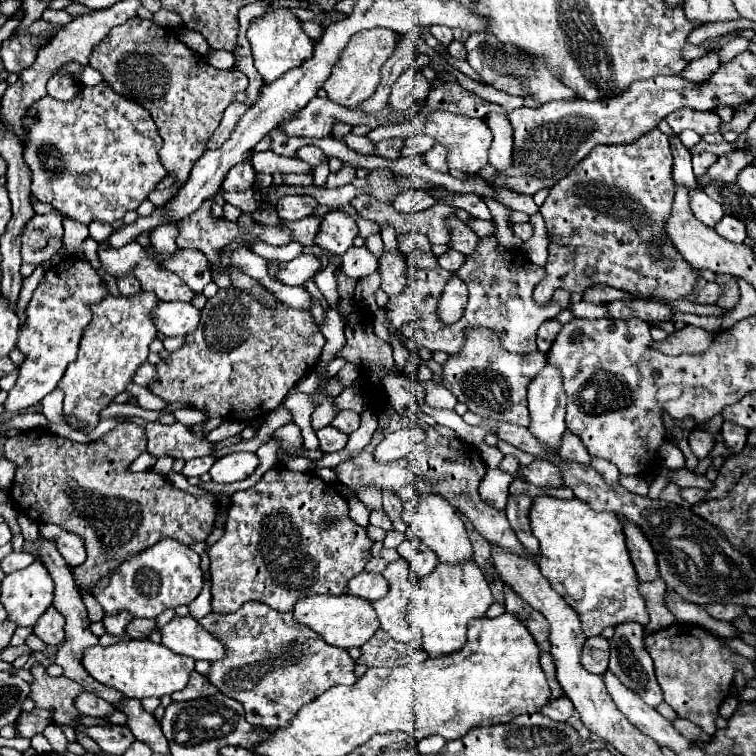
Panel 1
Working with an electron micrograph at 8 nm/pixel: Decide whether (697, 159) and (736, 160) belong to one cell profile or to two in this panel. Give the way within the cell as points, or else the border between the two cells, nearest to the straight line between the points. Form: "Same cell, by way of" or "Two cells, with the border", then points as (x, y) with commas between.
Two cells, with the border (697, 179), (707, 175), (707, 171), (717, 162), (717, 159), (719, 157)

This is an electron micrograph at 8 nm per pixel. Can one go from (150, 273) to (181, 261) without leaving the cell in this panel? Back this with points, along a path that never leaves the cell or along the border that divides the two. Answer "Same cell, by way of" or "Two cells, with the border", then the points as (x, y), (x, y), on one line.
Two cells, with the border (152, 255), (155, 262), (159, 263), (159, 267), (179, 275), (183, 283), (186, 283), (187, 287), (190, 287), (197, 293)

